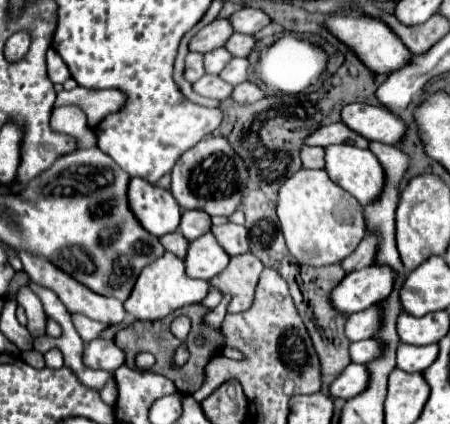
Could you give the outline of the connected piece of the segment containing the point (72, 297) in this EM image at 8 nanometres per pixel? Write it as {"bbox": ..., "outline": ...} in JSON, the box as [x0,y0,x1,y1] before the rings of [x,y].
{"bbox":[19,253,127,327],"outline":[[[19,253],[21,261],[27,261],[27,273],[31,277],[35,277],[35,281],[43,287],[47,287],[53,290],[59,299],[67,305],[67,309],[71,311],[71,317],[73,314],[87,315],[107,327],[113,327],[113,325],[121,325],[127,317],[127,313],[123,307],[123,303],[113,297],[105,297],[97,293],[93,293],[90,289],[81,285],[79,281],[75,281],[71,275],[59,271],[55,265],[49,265],[49,261],[41,261],[41,259],[35,259],[33,255],[29,253]]]}

